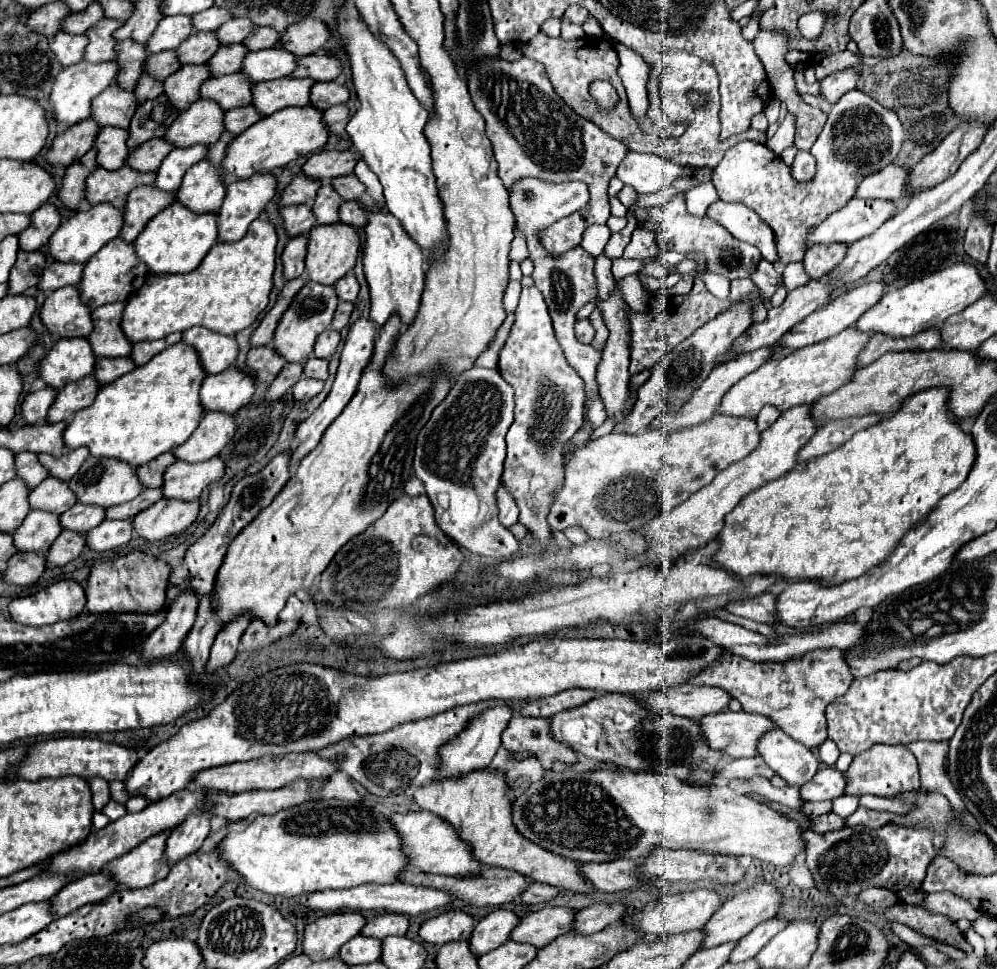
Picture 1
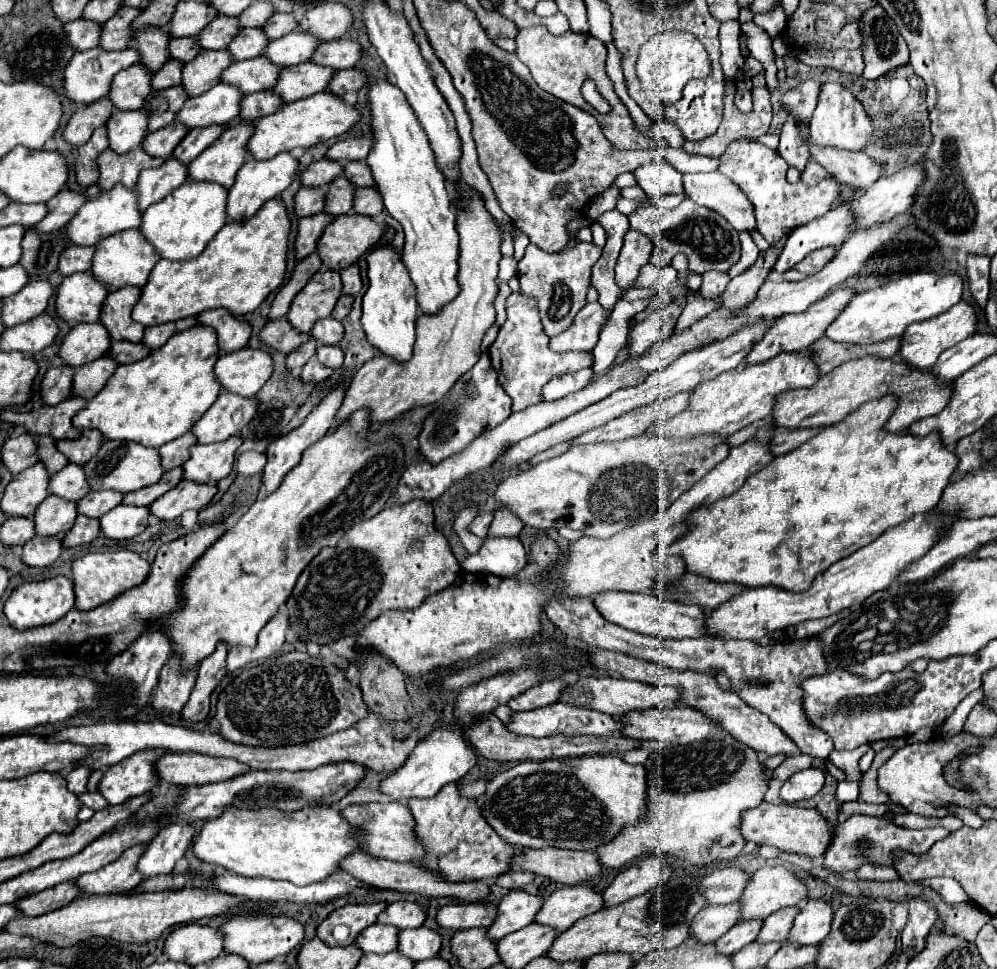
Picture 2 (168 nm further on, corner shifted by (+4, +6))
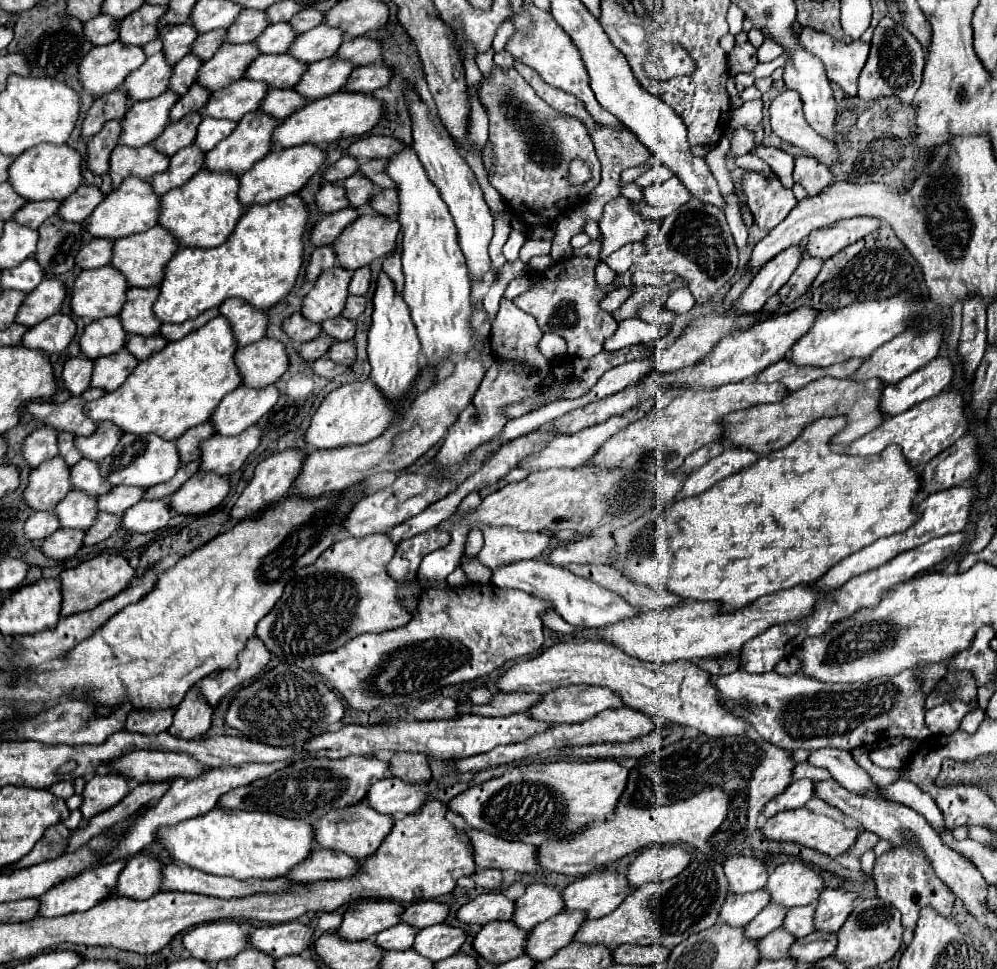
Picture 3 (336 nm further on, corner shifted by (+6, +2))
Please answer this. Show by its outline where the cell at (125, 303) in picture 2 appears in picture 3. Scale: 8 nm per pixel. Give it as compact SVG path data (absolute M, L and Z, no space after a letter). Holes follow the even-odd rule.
M131 287L127 291L127 303L121 311L121 323L127 333L151 337L159 331L161 321L153 313L153 303L159 297L159 287Z

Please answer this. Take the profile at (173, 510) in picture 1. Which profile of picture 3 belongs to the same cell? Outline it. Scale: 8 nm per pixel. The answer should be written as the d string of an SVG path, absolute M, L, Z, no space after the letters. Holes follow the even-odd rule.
M199 471L171 495L171 507L185 515L203 515L215 509L227 497L229 489L231 481L227 475Z

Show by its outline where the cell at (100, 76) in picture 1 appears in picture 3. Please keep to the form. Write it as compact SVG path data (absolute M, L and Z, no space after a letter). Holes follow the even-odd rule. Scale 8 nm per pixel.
M121 41L93 47L79 65L81 85L95 97L121 87L125 77L145 63L141 47L123 45Z

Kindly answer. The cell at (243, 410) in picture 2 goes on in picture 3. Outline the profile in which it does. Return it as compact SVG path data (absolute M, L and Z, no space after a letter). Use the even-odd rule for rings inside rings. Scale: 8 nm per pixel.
M241 385L223 397L211 417L211 423L219 435L239 435L247 427L255 425L265 413L269 413L277 399L279 389L275 385L261 389Z

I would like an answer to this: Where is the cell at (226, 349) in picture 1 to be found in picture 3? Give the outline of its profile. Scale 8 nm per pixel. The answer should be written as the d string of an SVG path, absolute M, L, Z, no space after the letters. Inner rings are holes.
M239 297L227 299L221 307L219 313L231 321L235 339L239 345L255 343L265 337L267 327L269 327L269 315L261 309L255 309L247 301Z

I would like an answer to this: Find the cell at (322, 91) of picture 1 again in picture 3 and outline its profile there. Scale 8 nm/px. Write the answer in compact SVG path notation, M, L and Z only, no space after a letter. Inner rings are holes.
M373 63L365 67L355 67L347 81L347 91L361 91L361 93L373 93L375 89L385 87L393 77L393 71L385 63Z

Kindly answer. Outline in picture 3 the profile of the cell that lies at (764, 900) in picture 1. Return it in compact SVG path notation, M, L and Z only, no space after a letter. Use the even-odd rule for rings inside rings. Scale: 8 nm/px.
M789 861L789 863L779 865L769 875L767 889L771 893L771 903L779 903L785 907L797 907L797 905L815 903L819 899L821 891L825 889L825 885L823 885L823 877L819 875L819 871L813 865L805 865L803 861Z

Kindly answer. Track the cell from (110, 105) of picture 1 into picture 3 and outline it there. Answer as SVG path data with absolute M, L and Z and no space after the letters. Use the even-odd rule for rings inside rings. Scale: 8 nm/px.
M163 51L147 57L147 61L135 69L123 83L127 95L133 101L153 99L169 87L173 67L167 63Z

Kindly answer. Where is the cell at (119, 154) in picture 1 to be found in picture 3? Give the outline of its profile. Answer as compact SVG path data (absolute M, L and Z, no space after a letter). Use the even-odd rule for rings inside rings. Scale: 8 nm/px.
M167 89L155 99L133 103L133 107L123 117L121 145L143 147L147 143L153 143L169 123L169 111L177 99L179 95Z

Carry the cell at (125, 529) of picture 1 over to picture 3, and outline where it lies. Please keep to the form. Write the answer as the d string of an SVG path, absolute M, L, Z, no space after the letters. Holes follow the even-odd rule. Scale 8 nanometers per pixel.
M139 501L123 515L123 527L137 533L149 533L165 527L171 519L171 503L161 501Z

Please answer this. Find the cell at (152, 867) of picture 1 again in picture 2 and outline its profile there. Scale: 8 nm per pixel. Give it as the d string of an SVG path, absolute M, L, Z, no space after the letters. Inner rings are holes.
M133 845L125 849L117 861L101 867L99 871L85 873L77 879L77 885L87 891L87 893L123 893L129 889L135 889L141 881L143 875L137 871L137 861L145 853L147 845Z

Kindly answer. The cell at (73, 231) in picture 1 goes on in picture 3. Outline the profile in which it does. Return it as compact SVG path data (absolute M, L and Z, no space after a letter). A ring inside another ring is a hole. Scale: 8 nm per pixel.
M127 177L119 189L109 193L101 205L91 213L87 219L87 231L93 237L103 237L103 239L121 239L127 235L143 233L151 227L157 225L159 219L159 209L161 209L161 197L153 191L151 183L141 177Z

